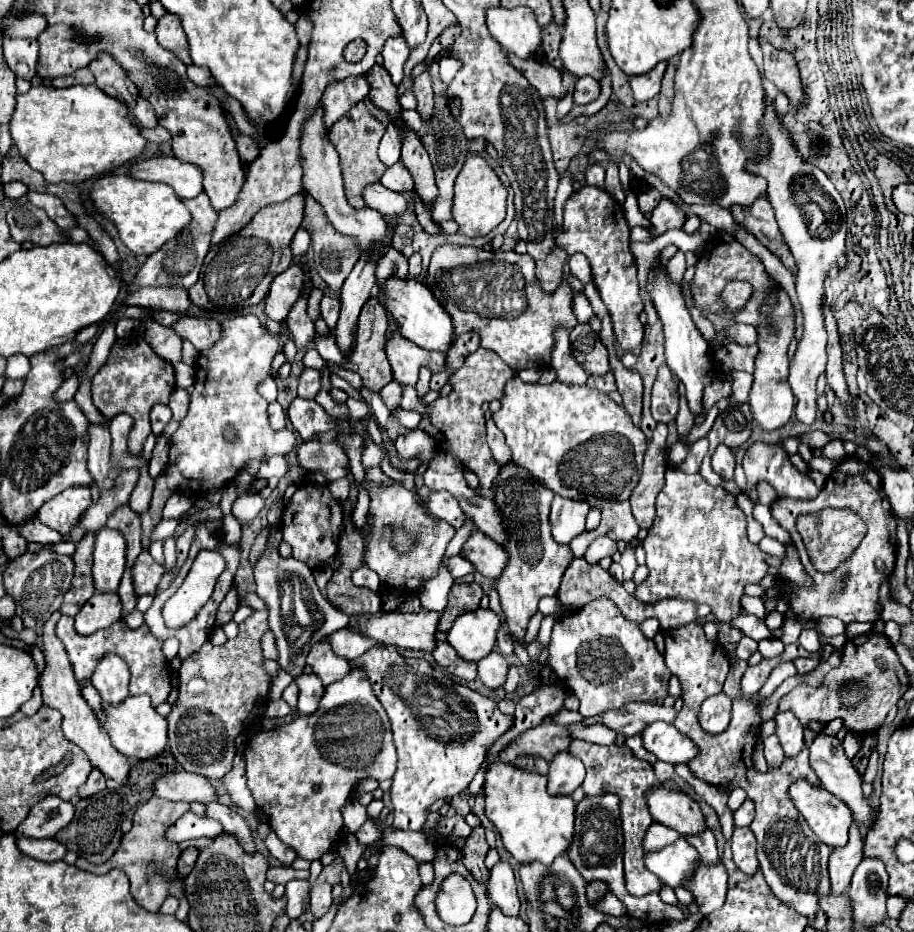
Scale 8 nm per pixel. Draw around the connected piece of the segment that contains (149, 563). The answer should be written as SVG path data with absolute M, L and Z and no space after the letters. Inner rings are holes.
M142 551L136 557L136 563L132 565L132 585L136 595L154 593L158 587L160 577L164 575L164 567L158 565L148 551Z

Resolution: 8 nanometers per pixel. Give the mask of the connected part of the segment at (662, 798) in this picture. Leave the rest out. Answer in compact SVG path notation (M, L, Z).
M660 785L652 789L646 799L654 821L678 831L682 837L700 835L708 829L702 809L686 793L670 793Z

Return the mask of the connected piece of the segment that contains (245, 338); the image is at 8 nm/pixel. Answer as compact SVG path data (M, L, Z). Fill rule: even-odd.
M252 313L226 319L222 323L222 339L212 349L200 353L188 415L170 437L170 459L166 471L172 475L156 479L152 507L140 515L144 527L144 549L150 545L148 535L162 519L168 489L186 489L196 491L196 495L204 495L208 491L222 489L248 459L266 461L272 455L286 455L296 447L296 437L290 429L272 431L266 413L268 401L258 393L258 385L270 377L270 363L274 355L282 353L282 347L288 341L286 321L280 325L280 333L270 333ZM226 429L234 429L236 437L232 441L224 437Z

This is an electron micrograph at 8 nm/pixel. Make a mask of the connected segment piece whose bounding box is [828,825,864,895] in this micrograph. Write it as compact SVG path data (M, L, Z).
M858 825L850 827L850 839L844 847L834 849L830 855L828 871L830 871L830 883L832 883L832 893L842 895L848 889L848 883L852 881L852 873L858 867L858 863L864 859L862 853L862 835Z

